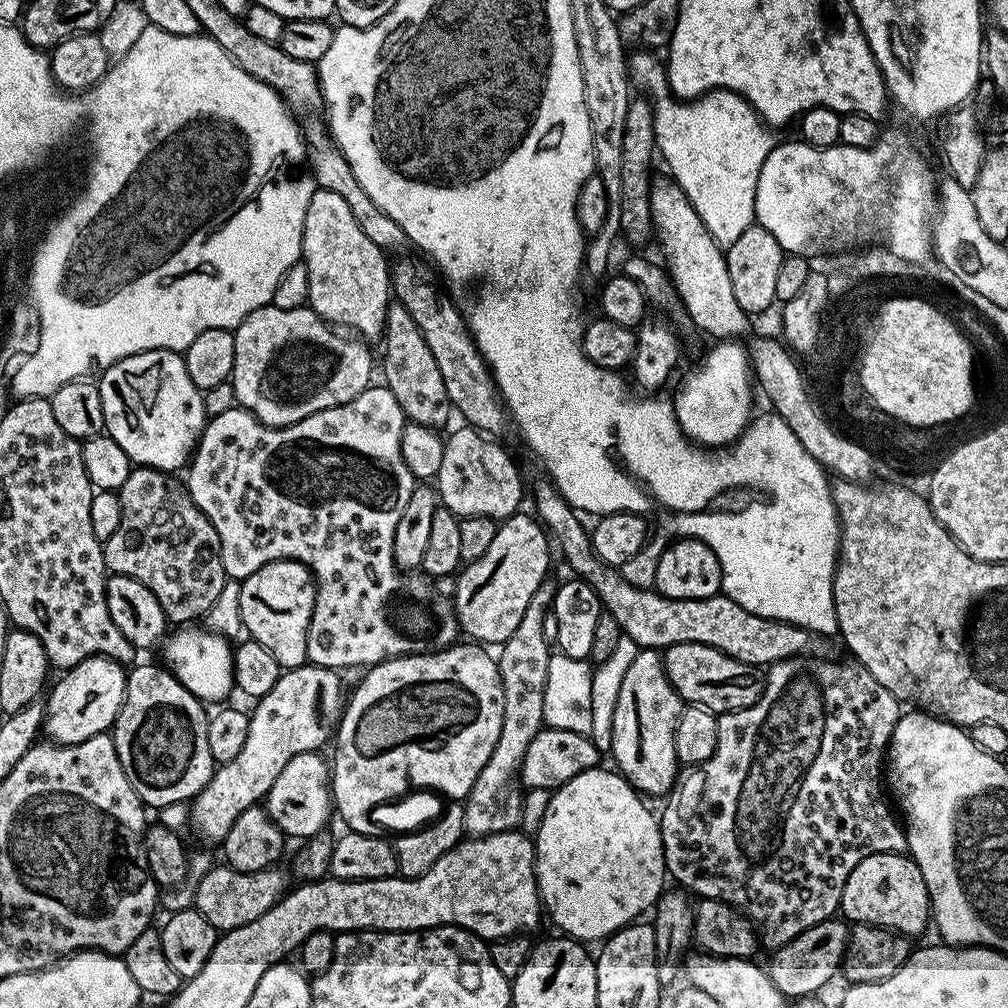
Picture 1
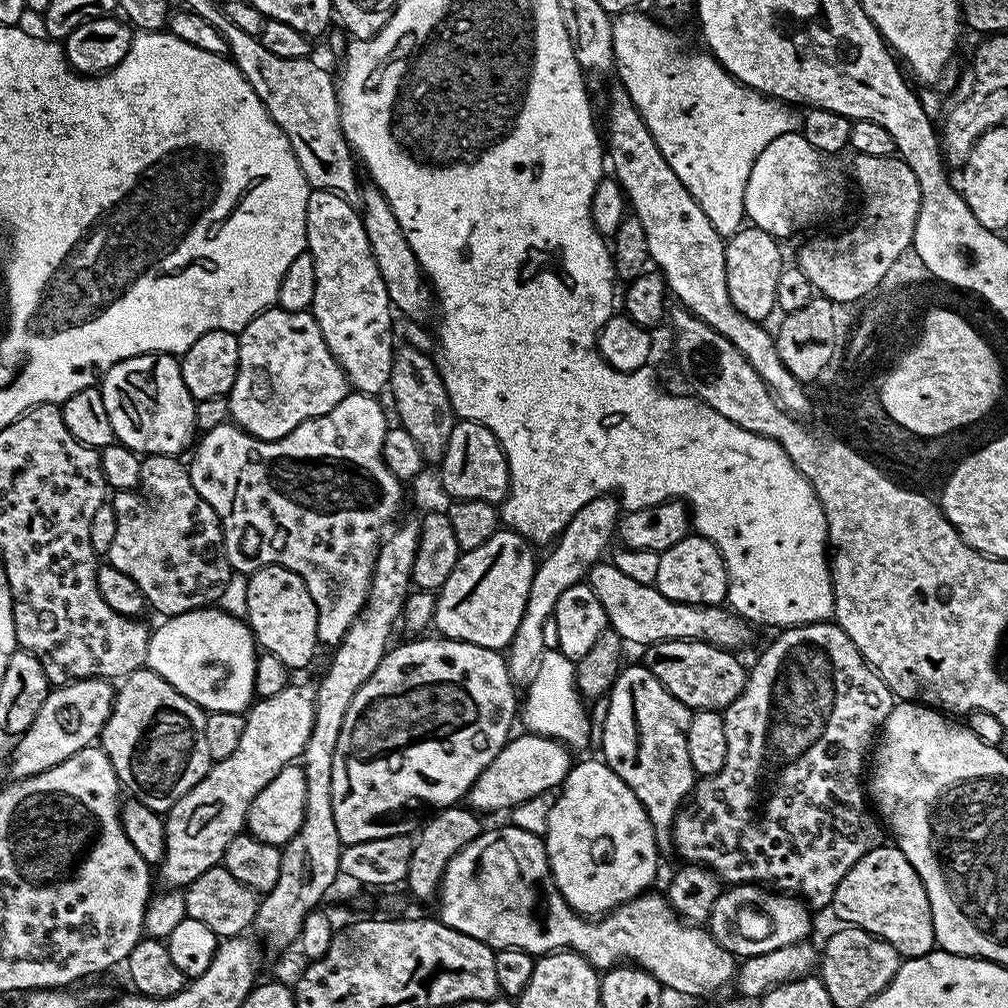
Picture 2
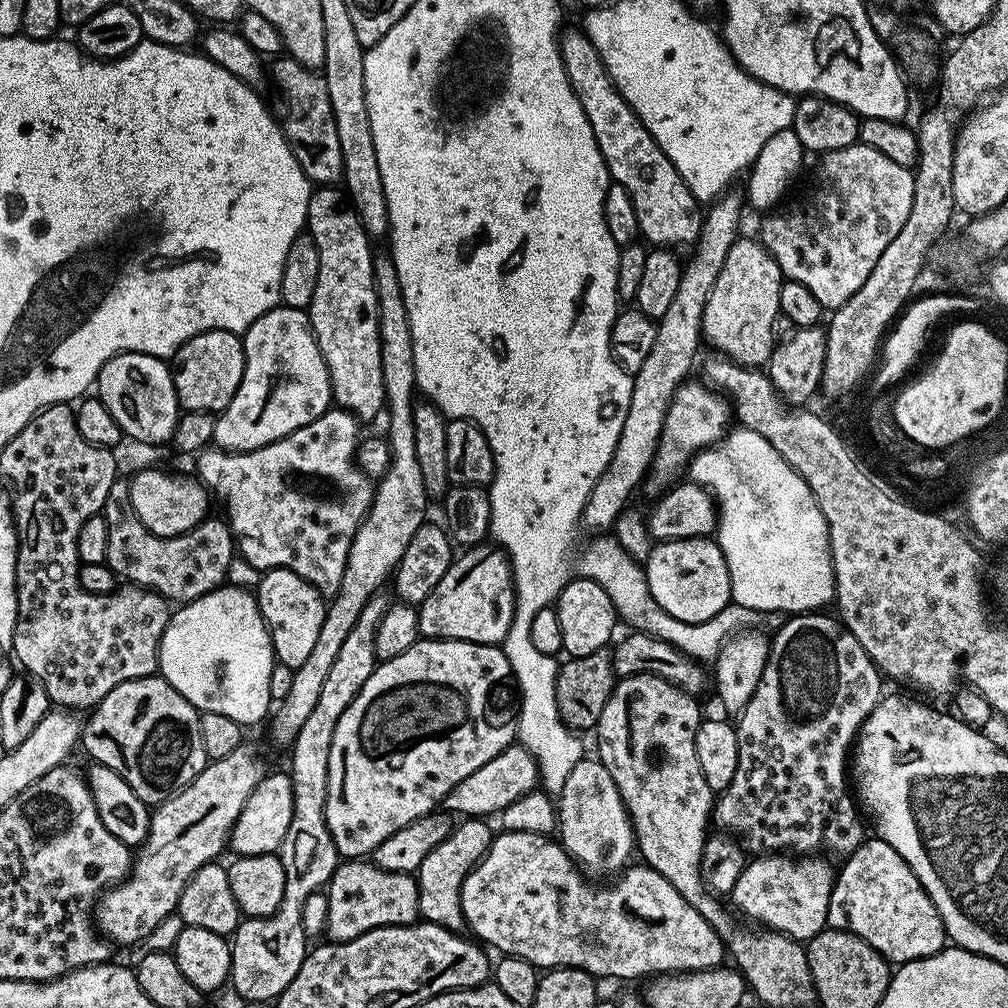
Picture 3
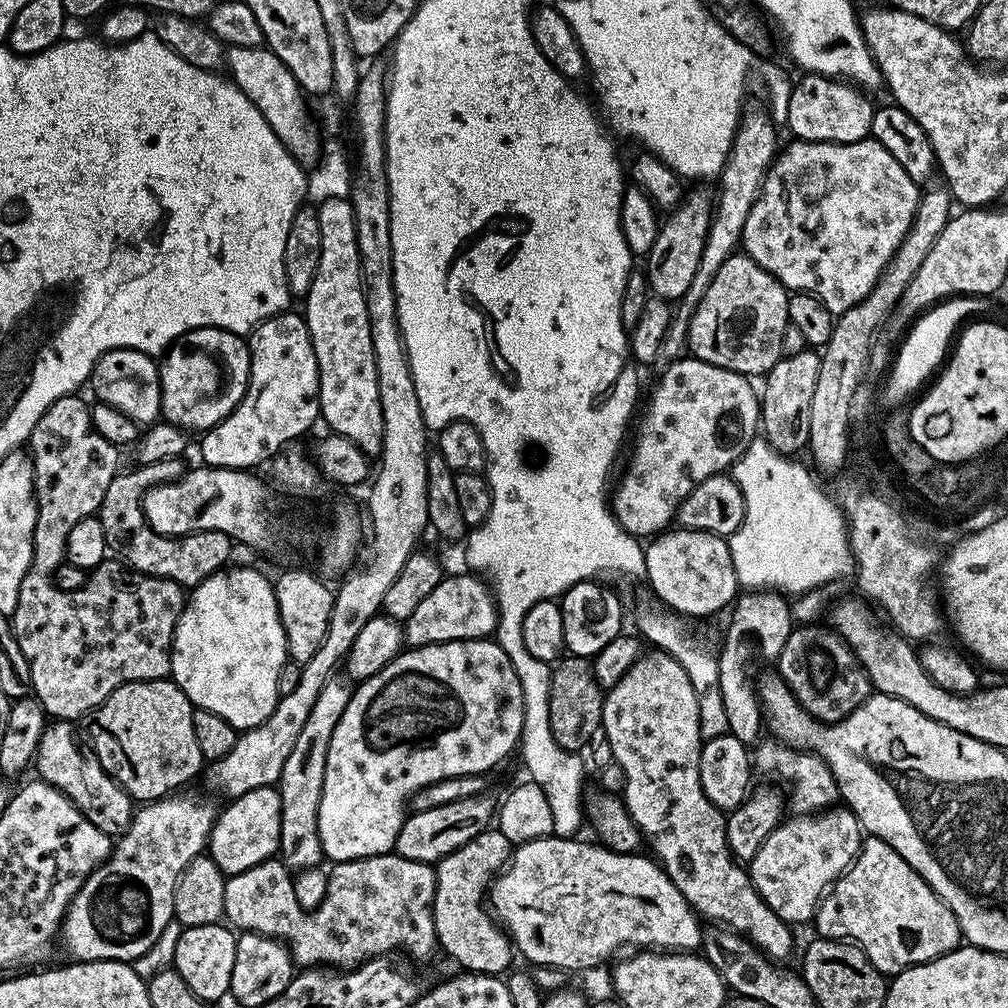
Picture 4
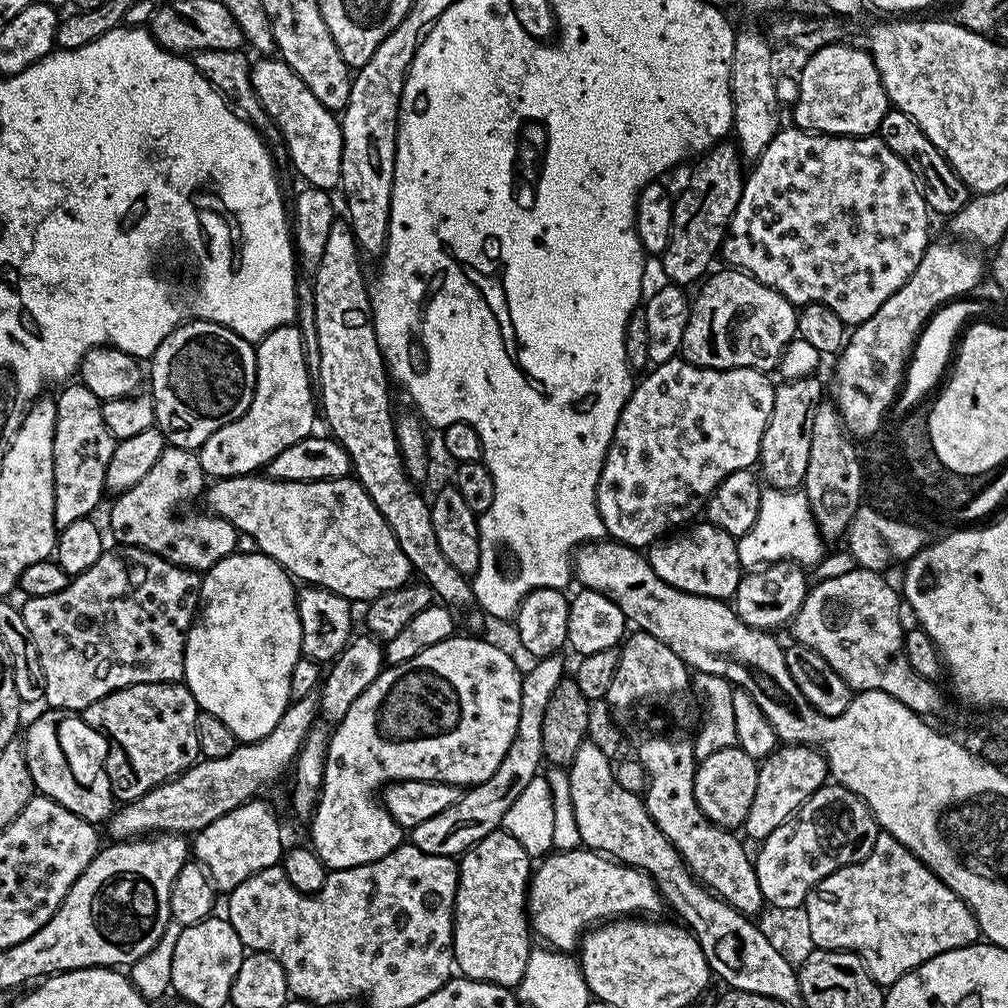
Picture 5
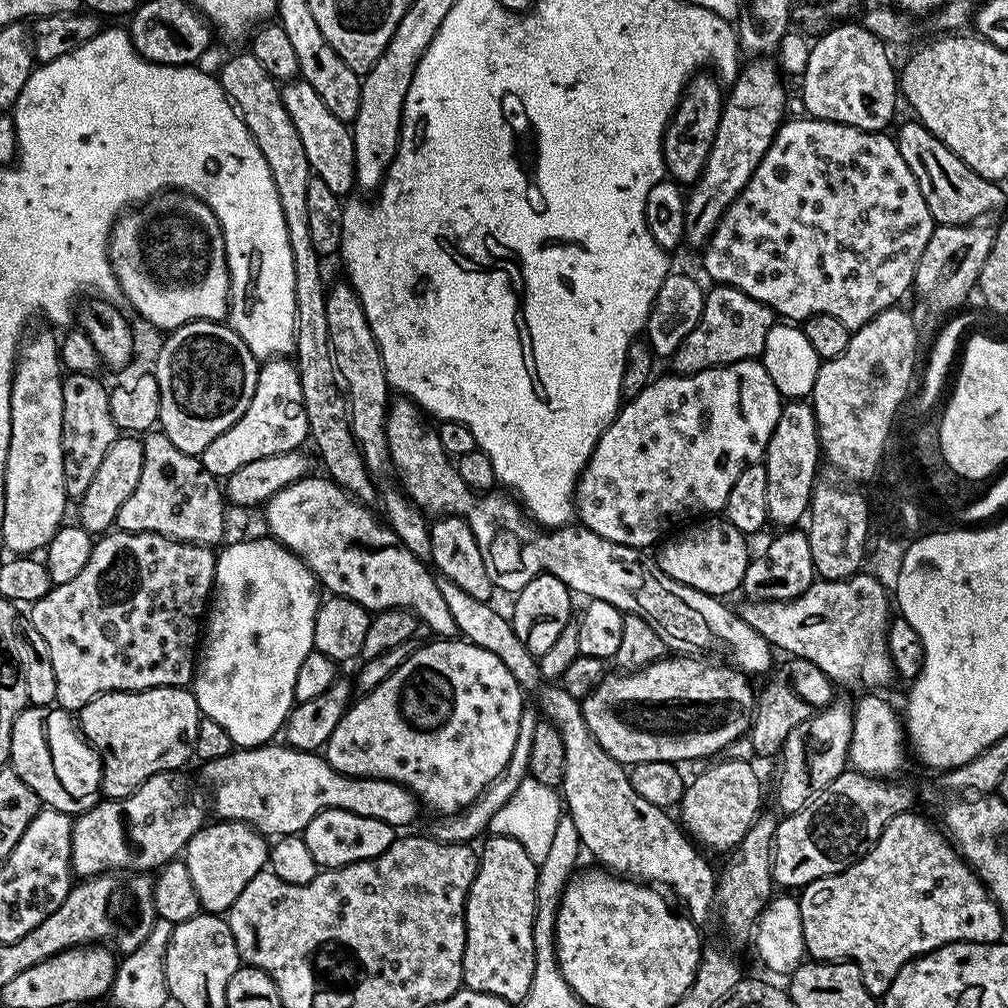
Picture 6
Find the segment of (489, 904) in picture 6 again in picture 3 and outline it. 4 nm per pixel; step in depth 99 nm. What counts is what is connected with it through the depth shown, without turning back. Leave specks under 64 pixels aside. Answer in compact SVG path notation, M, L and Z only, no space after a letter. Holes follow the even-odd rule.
M464 818L453 827L452 833L426 858L422 858L420 871L415 873L416 885L420 891L420 915L427 923L437 924L443 928L460 930L465 927L462 906L460 905L460 891L462 882L466 874L484 855L488 853L488 847L491 846L494 839L494 831L487 819L484 818Z

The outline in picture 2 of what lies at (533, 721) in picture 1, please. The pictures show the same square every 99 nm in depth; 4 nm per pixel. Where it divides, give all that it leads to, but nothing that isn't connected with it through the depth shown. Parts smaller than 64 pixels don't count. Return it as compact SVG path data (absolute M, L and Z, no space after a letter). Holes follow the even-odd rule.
M601 494L595 496L582 510L578 510L570 522L560 531L551 545L552 553L541 559L536 566L536 573L530 582L530 594L526 598L526 610L522 614L522 622L518 622L518 630L514 630L514 638L506 649L508 673L513 684L526 686L532 680L538 668L538 662L546 651L542 642L542 626L553 619L558 598L570 590L570 586L581 583L593 565L601 563L608 543L614 540L622 515L622 505L615 495Z

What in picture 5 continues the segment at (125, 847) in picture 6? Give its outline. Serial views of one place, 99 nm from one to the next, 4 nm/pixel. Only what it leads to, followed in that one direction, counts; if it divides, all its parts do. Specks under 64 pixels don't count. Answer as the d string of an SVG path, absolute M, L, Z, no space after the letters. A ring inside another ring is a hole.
M315 695L301 700L292 700L282 714L278 726L266 734L266 738L237 743L236 749L226 758L213 760L197 759L185 768L179 776L157 784L138 799L125 803L113 811L106 822L106 829L113 841L134 840L149 834L195 834L201 832L210 822L230 814L238 806L259 797L267 784L272 784L284 771L293 767L306 734L317 723L318 700Z

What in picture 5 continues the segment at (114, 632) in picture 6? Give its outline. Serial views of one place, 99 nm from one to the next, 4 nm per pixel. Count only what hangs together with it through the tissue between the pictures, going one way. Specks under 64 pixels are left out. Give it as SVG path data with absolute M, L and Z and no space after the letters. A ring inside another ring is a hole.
M119 545L105 549L98 562L71 579L61 593L27 597L22 611L42 662L43 703L48 708L83 713L94 702L135 684L181 683L186 638L198 616L201 579L201 573L180 568L153 552Z

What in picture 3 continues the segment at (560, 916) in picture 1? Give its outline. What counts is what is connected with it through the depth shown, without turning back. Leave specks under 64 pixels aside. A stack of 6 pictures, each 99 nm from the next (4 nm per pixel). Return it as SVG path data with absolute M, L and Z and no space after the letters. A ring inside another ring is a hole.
M585 758L570 770L570 778L566 778L566 786L558 797L558 840L588 878L611 877L634 856L632 822L618 794L618 786L610 778L610 770L599 759Z

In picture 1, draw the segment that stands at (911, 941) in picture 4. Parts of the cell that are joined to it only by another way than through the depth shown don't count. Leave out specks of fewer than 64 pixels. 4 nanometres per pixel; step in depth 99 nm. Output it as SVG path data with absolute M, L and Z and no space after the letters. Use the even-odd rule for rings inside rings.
M883 852L862 858L862 862L850 870L850 878L846 878L839 911L843 919L853 925L872 924L875 928L886 928L901 936L920 936L924 927L930 924L928 891L922 870L918 870L911 856L899 852Z

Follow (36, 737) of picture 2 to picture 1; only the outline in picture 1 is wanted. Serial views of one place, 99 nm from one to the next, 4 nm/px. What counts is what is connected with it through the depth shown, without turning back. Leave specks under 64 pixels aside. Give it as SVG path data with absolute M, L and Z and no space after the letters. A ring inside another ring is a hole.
M91 656L86 658L78 666L67 669L64 676L47 693L46 711L43 718L43 731L48 731L47 739L58 744L77 744L86 742L86 738L103 736L116 722L116 716L120 713L120 707L124 701L124 691L128 685L125 665L108 656Z

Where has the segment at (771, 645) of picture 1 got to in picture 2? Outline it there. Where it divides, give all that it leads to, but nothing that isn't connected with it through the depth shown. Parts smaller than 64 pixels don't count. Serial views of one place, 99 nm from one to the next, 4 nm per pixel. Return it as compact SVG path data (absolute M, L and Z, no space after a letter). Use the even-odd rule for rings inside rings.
M601 562L593 565L587 572L586 582L594 590L598 602L602 602L602 610L606 610L608 627L613 628L629 645L647 646L663 640L704 640L708 644L717 644L719 648L740 650L748 640L749 621L724 606L715 604L697 604L685 602L680 598L664 596L651 583L643 584L632 576L627 576L616 564Z

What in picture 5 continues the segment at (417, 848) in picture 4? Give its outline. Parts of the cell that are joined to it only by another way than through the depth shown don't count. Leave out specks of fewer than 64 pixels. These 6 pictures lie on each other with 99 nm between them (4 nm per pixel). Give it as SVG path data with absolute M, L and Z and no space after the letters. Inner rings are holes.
M563 655L542 656L529 672L523 673L522 702L518 710L518 730L514 734L514 742L510 742L510 750L506 750L506 758L502 758L502 766L494 770L490 778L480 784L473 784L461 795L454 806L446 806L419 826L410 829L410 842L418 846L418 850L426 850L426 854L442 854L459 858L468 849L473 848L486 834L497 831L506 818L506 810L514 806L518 794L526 790L527 784L534 782L536 776L541 775L540 764L545 763L542 750L542 718L546 715L546 706L550 706L550 697L554 690L558 690L558 682L566 679Z

